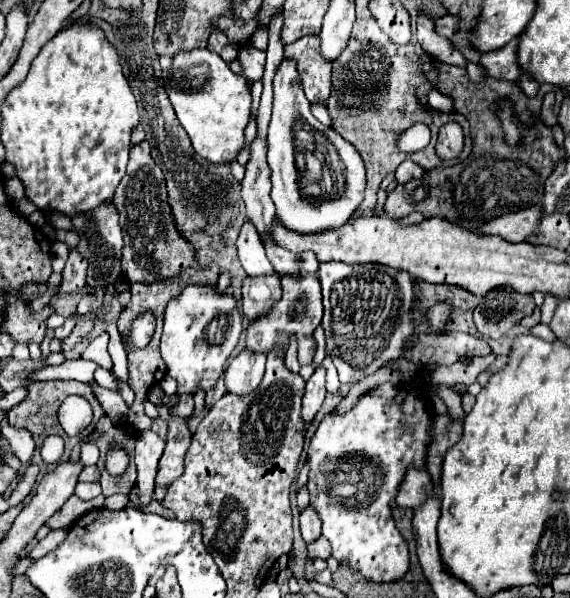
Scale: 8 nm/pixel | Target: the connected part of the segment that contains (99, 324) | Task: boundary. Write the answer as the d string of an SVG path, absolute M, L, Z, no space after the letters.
M96 321L96 323L94 323L94 328L97 328L100 331L98 335L102 336L97 336L90 343L82 353L81 358L84 360L94 361L104 369L111 370L113 368L113 362L107 350L110 337L104 330L105 328L103 323L103 321Z

